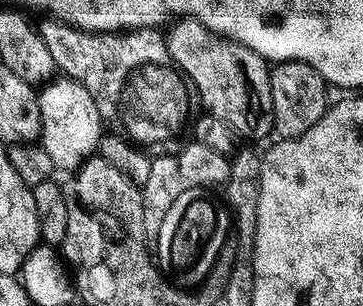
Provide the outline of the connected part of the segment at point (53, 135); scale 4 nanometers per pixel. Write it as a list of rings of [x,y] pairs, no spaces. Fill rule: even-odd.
[[[59,77],[56,83],[38,92],[40,105],[41,145],[49,157],[53,157],[53,165],[60,171],[74,173],[87,159],[98,152],[99,139],[105,133],[105,120],[99,114],[97,105],[93,105],[93,97],[77,81]]]

